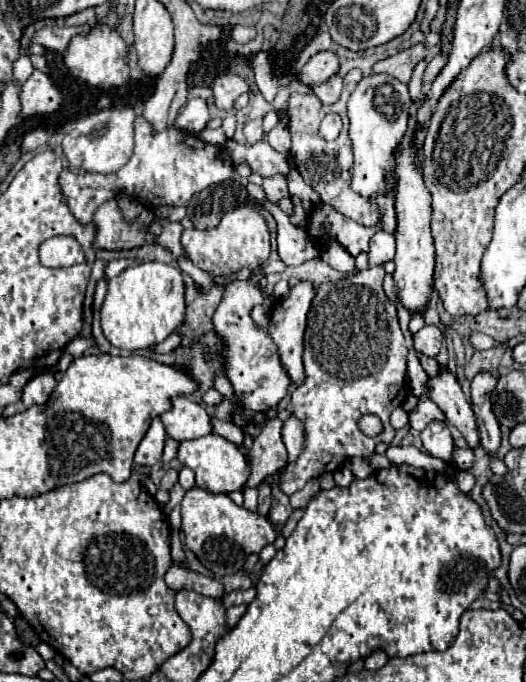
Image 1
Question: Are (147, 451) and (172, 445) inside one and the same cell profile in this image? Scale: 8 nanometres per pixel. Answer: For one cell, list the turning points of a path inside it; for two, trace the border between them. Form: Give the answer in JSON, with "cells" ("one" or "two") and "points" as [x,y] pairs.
{"cells":"two","points":[[161,465],[162,454],[166,443],[166,438],[168,437]]}

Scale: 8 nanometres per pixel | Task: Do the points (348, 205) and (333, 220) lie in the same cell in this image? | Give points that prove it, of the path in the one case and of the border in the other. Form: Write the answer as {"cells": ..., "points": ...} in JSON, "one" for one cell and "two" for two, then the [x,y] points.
{"cells":"two","points":[[320,200],[333,205],[339,213],[349,217],[350,220],[358,221],[366,226],[373,226],[379,223]]}

